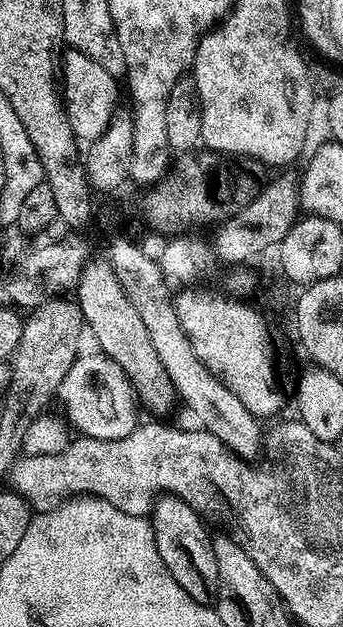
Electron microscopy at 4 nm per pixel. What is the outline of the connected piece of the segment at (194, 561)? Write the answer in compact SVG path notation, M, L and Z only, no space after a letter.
M161 500L156 504L151 525L159 556L163 556L163 564L167 564L167 572L171 572L175 584L179 584L179 588L183 588L183 592L187 592L187 596L200 606L212 607L219 592L217 550L201 522L204 522L202 515L193 511L185 502Z

